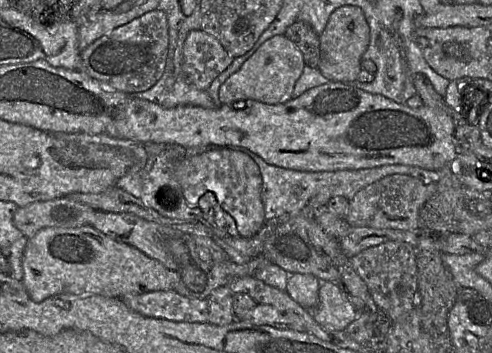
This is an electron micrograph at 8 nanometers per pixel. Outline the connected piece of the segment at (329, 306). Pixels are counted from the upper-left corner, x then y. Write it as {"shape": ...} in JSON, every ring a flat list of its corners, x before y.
{"shape":[[328,281,320,283,317,306,307,310,318,324,338,331,344,331,359,315,338,284]]}

